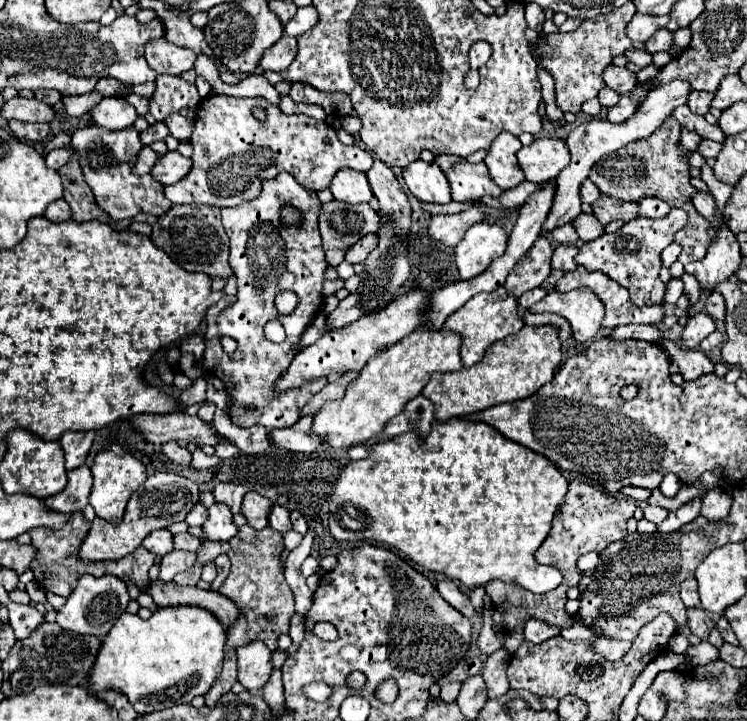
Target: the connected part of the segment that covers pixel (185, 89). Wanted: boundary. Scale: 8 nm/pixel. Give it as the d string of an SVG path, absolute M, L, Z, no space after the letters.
M159 75L155 83L157 83L157 89L149 99L149 105L151 105L151 115L157 121L163 121L165 115L177 113L183 107L193 109L201 101L197 87L187 83L181 77L173 79L171 75Z

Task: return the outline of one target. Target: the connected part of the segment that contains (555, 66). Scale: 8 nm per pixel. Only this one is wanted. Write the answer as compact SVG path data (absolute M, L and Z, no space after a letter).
M629 1L617 11L605 13L595 19L585 19L575 31L569 33L541 33L535 43L531 43L531 55L537 65L551 73L555 81L555 101L557 107L567 113L579 113L581 105L589 99L595 99L597 93L605 87L603 67L611 63L615 55L621 55L631 47L631 39L625 35L627 21L635 15L635 5Z

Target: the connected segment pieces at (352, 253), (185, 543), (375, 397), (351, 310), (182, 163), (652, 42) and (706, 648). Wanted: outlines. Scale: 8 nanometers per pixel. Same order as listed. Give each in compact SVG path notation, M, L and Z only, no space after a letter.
M369 233L365 237L361 237L353 247L349 247L349 251L345 253L345 261L347 263L363 263L367 259L367 255L371 253L371 249L375 249L377 245L377 235Z
M179 533L173 537L173 545L175 549L181 549L181 551L197 551L201 541L189 533Z
M415 329L405 339L389 347L389 351L383 351L377 359L371 359L365 365L365 371L361 371L361 375L347 387L345 399L339 403L325 403L325 407L321 407L321 411L313 417L311 431L331 449L349 449L365 443L367 439L379 435L385 425L405 409L407 401L421 395L435 371L447 373L461 369L459 347L461 337L455 333L429 333Z
M349 293L343 301L339 301L337 309L327 315L325 333L335 331L335 329L341 329L341 327L349 325L351 321L357 321L361 315L363 315L363 311L361 311L361 307L359 307L359 297L357 297L357 293Z
M167 151L153 165L151 177L157 179L161 185L171 185L183 179L189 173L189 167L191 167L191 159L185 159L177 151Z
M667 29L657 31L647 43L645 43L645 51L649 53L657 53L657 51L669 51L671 47L671 33Z
M703 641L699 645L691 645L685 655L687 655L687 661L697 667L697 665L705 665L705 663L717 661L719 659L719 649L715 649L707 641Z

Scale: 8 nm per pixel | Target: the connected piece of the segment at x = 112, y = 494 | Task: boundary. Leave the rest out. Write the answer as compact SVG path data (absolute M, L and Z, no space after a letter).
M99 451L97 457L95 457L95 461L93 461L91 473L93 473L93 489L91 489L91 495L89 495L89 503L93 505L97 517L105 519L111 525L121 523L129 497L147 479L145 465L139 459L135 459L133 455L129 455L129 453L115 455L113 451Z

